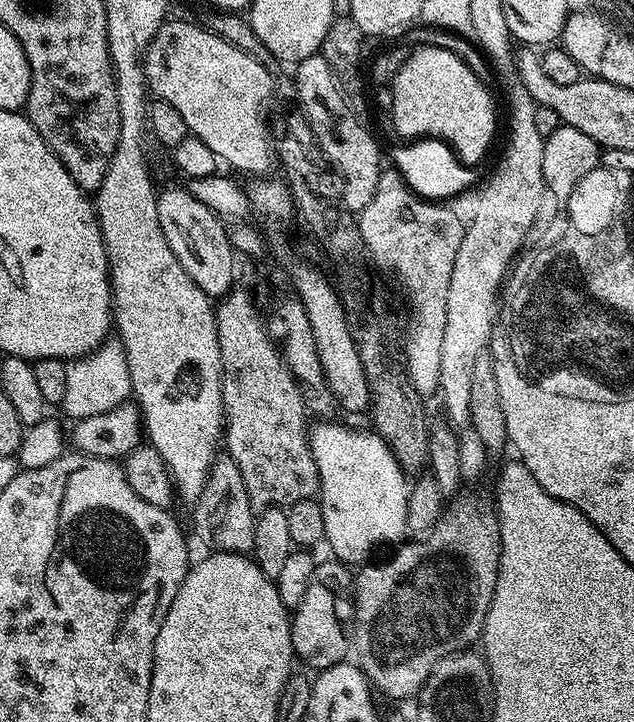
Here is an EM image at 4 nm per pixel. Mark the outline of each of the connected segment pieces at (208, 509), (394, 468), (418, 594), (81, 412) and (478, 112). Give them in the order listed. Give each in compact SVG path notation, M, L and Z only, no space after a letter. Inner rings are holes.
M227 454L217 455L208 471L208 481L196 500L192 512L192 524L202 543L212 552L251 553L254 546L254 526L257 513L246 494L246 482L242 482L242 470Z
M336 422L313 423L308 434L308 445L320 479L318 499L324 540L335 559L348 566L359 565L369 559L368 551L375 544L395 545L405 539L410 482L390 445L379 433L359 432L356 428L332 423Z
M466 492L457 495L449 503L453 504L449 508L447 505L441 511L438 522L429 532L423 533L419 538L412 538L412 541L409 539L407 542L401 543L395 549L397 552L385 564L372 564L373 562L368 562L359 569L359 571L361 570L360 573L358 571L355 573L350 640L354 645L354 656L357 656L355 659L358 661L360 671L364 673L369 685L379 695L381 692L382 695L389 696L392 700L404 700L407 696L415 697L419 693L420 687L426 682L430 670L434 670L434 666L442 657L450 656L453 652L471 649L475 645L472 643L475 640L477 643L481 639L484 631L484 623L486 622L486 614L490 610L490 602L494 598L494 586L498 582L498 566L500 565L500 517L495 507L489 501L487 504L482 497L475 496L472 492Z
M109 338L95 348L90 355L71 361L66 370L66 398L59 407L73 421L86 419L91 415L106 414L132 396L130 366L126 362L124 347L119 338Z
M420 46L409 51L402 70L393 78L392 124L396 132L404 138L431 138L444 141L459 157L461 164L476 166L488 152L492 144L492 135L496 132L496 108L492 105L492 96L487 92L485 81L471 71L464 61L450 49L435 46Z

